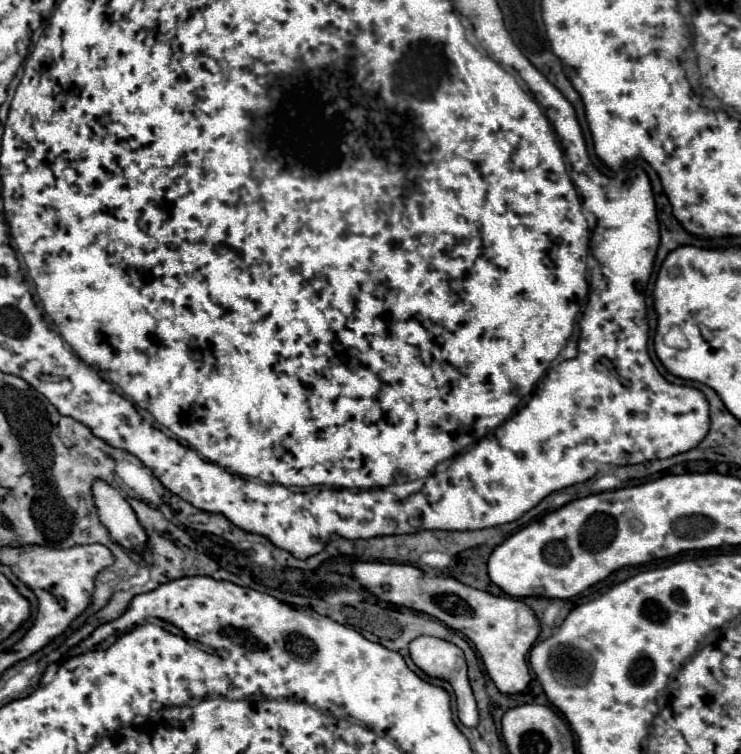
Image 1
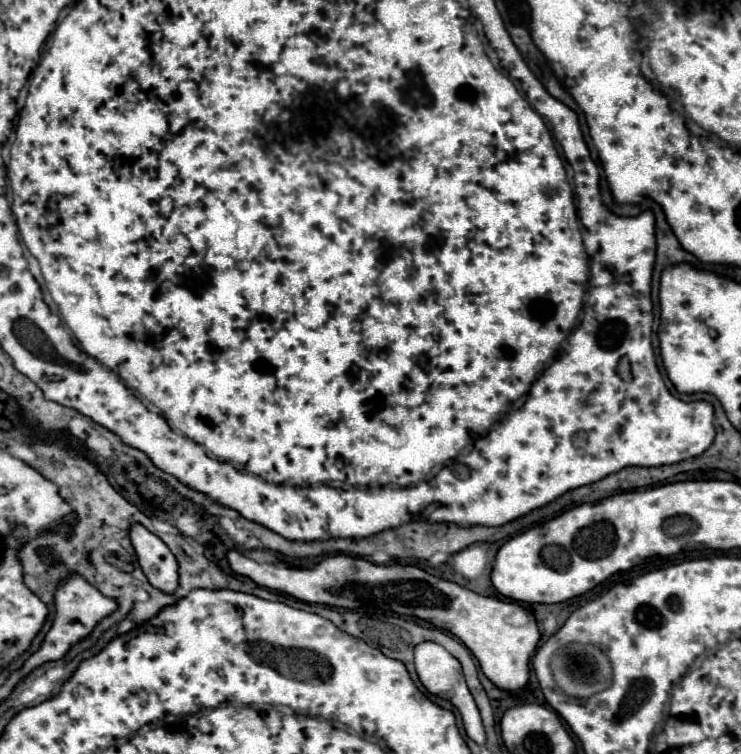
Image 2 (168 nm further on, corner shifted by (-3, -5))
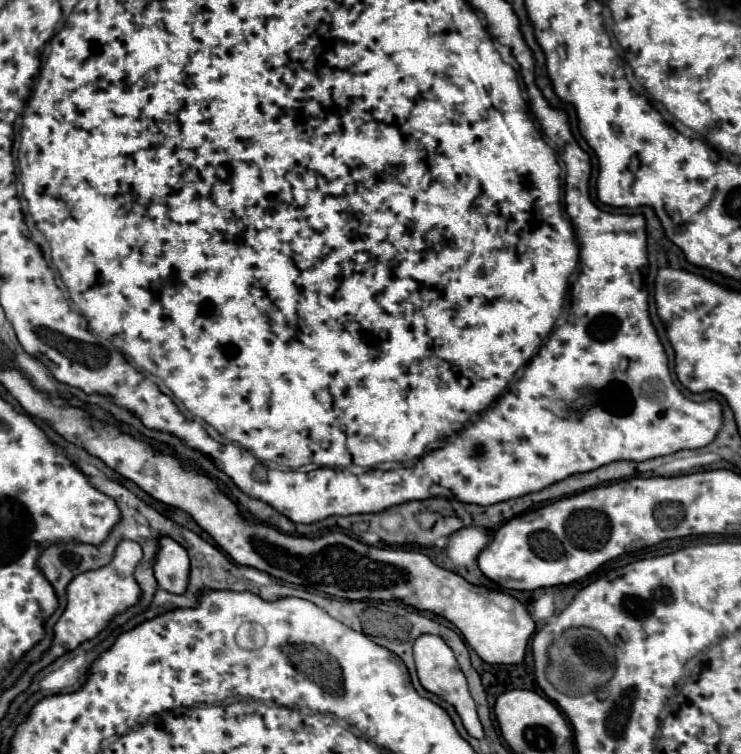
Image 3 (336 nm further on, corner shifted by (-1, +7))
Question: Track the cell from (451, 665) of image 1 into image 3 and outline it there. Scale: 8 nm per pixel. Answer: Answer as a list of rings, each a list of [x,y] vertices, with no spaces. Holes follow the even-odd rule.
[[[425,634],[425,636],[419,636],[413,644],[413,658],[415,658],[415,666],[417,666],[417,676],[419,676],[419,682],[423,684],[425,690],[437,694],[439,698],[443,698],[445,702],[453,704],[457,714],[461,716],[463,720],[463,726],[465,730],[473,736],[473,738],[483,738],[483,726],[479,722],[479,716],[477,716],[477,710],[475,710],[475,702],[469,694],[469,688],[467,688],[467,680],[453,656],[453,650],[445,644],[445,640],[441,640],[441,636],[433,636],[433,634]]]

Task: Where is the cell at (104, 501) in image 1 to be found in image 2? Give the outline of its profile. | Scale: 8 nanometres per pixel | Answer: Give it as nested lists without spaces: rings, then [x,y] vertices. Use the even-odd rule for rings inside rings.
[[[139,524],[131,528],[131,542],[149,584],[161,592],[175,594],[179,588],[179,564],[167,544]]]

